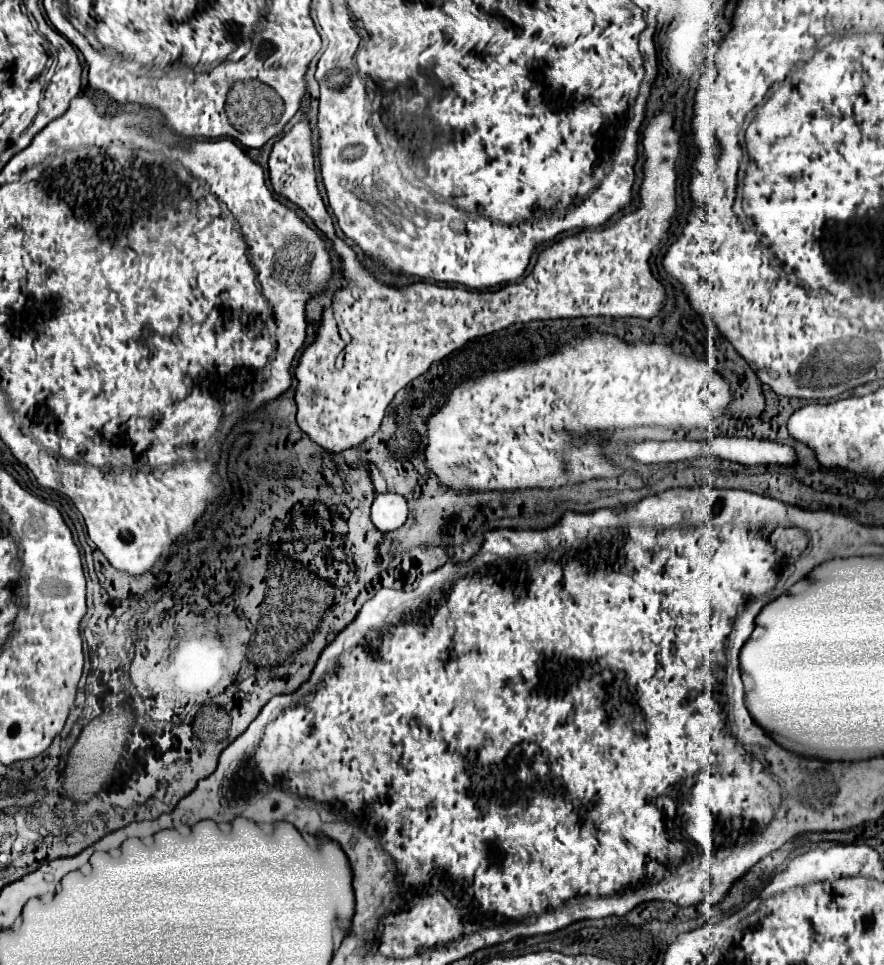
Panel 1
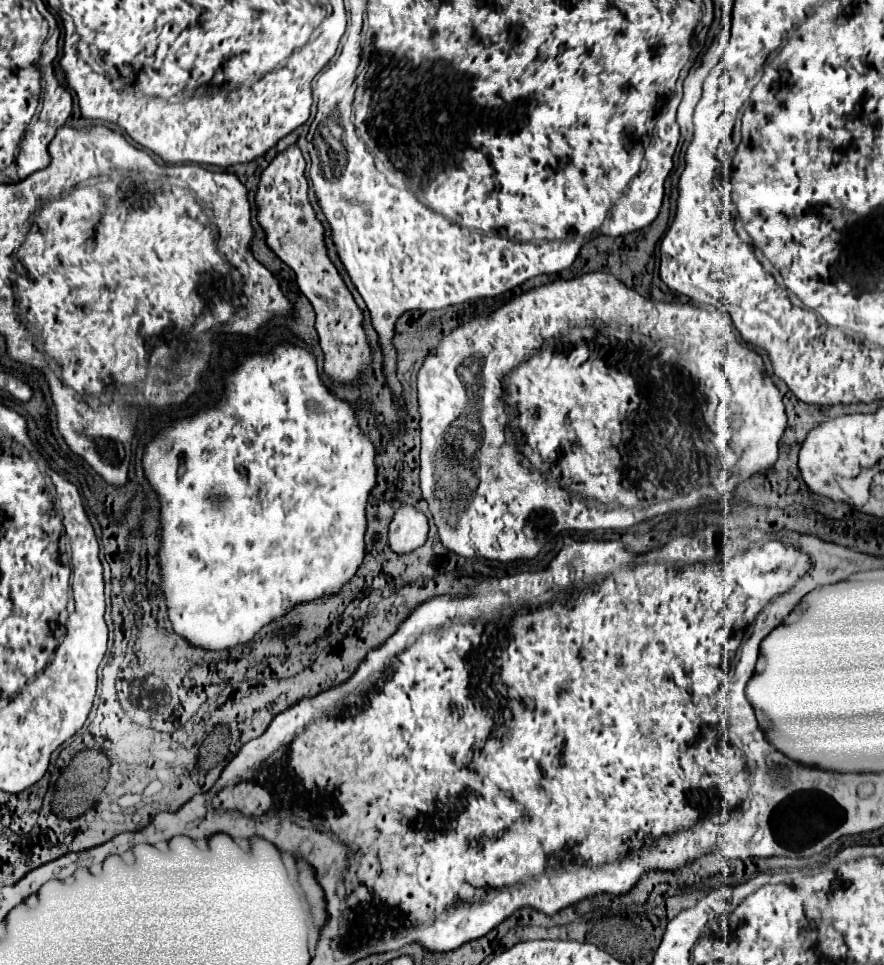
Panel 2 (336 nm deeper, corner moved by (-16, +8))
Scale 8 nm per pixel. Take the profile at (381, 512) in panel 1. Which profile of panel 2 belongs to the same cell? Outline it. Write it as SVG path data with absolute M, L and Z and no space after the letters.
M402 506L388 526L388 546L396 554L408 554L424 546L428 536L428 518L414 506Z

